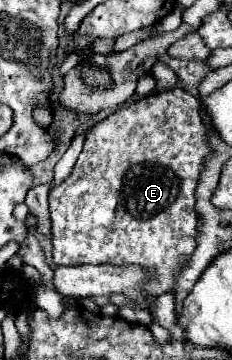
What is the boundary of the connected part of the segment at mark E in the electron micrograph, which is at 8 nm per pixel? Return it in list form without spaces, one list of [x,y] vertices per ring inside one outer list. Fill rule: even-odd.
[[[174,87],[168,91],[154,91],[152,95],[146,95],[142,99],[136,101],[128,101],[126,105],[122,105],[120,109],[116,109],[114,113],[110,113],[108,117],[104,117],[102,121],[94,123],[86,135],[84,135],[84,149],[72,169],[72,173],[50,191],[48,203],[50,203],[50,235],[52,235],[52,259],[56,265],[84,265],[84,263],[92,263],[92,265],[140,265],[145,267],[149,272],[149,279],[145,282],[143,289],[152,295],[162,295],[166,291],[172,291],[176,287],[176,273],[180,271],[180,267],[186,265],[186,259],[192,255],[194,247],[196,247],[196,233],[200,227],[200,215],[196,215],[194,211],[194,191],[200,179],[200,173],[204,171],[204,161],[206,157],[212,153],[214,149],[208,143],[208,129],[202,123],[200,117],[200,101],[198,97],[190,95],[188,91]]]

